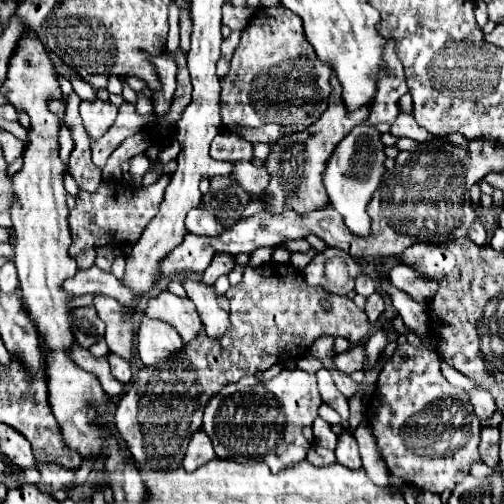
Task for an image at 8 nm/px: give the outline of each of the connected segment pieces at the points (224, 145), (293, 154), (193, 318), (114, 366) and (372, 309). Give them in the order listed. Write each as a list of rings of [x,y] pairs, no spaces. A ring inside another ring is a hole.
[[[221,131],[213,143],[211,143],[211,157],[217,161],[251,161],[253,159],[253,143],[249,143],[247,139],[237,141],[235,133],[225,133]],[[251,147],[251,153],[249,153]]]
[[[331,73],[331,97],[327,111],[303,133],[293,133],[291,137],[283,137],[271,147],[271,155],[265,161],[265,169],[271,173],[269,193],[271,199],[265,199],[265,205],[273,211],[309,211],[319,209],[321,205],[327,205],[327,193],[321,181],[321,169],[325,169],[325,161],[329,159],[329,153],[337,147],[337,141],[345,137],[353,127],[363,125],[363,121],[369,117],[369,105],[357,111],[347,111],[345,103],[341,99],[341,83],[335,73]]]
[[[167,289],[147,301],[145,313],[147,317],[169,321],[169,325],[177,329],[183,341],[191,341],[201,331],[201,319],[195,311],[193,301],[189,301],[187,297],[177,297]]]
[[[109,353],[109,364],[111,368],[111,375],[119,381],[119,383],[129,383],[131,381],[131,365],[125,361],[125,359],[121,359],[121,357],[117,357],[117,355],[113,355],[113,353]]]
[[[373,293],[373,295],[367,299],[367,305],[365,305],[365,313],[367,313],[367,319],[369,319],[371,325],[379,321],[379,317],[383,315],[383,309],[385,309],[383,297],[377,297],[377,293]]]

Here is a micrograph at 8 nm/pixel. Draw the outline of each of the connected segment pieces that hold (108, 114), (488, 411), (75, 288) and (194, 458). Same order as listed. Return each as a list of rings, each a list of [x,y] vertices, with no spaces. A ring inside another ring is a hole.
[[[101,99],[81,101],[79,113],[81,113],[83,125],[87,129],[87,135],[97,139],[97,137],[101,137],[101,133],[105,133],[113,125],[117,107],[111,105],[109,101],[101,101]]]
[[[475,391],[471,395],[471,401],[473,401],[473,407],[475,407],[477,417],[481,421],[485,421],[485,419],[489,419],[493,415],[493,397],[491,397],[491,393],[487,393],[487,391]]]
[[[91,267],[87,271],[77,271],[75,277],[67,279],[63,283],[63,291],[71,293],[71,295],[87,295],[87,293],[105,293],[113,299],[117,299],[119,303],[129,303],[131,301],[131,291],[125,289],[125,285],[121,285],[121,281],[99,269],[99,267]]]
[[[199,429],[197,433],[193,433],[191,443],[189,443],[189,449],[187,449],[187,455],[185,455],[185,459],[183,459],[185,469],[195,471],[195,469],[199,469],[203,463],[211,461],[213,457],[217,457],[217,455],[213,453],[213,445],[211,445],[209,437],[203,433],[203,429]]]

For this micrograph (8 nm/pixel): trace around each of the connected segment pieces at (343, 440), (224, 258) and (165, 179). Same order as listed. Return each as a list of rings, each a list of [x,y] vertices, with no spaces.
[[[343,431],[339,435],[335,456],[337,463],[341,463],[341,465],[345,465],[349,469],[359,469],[361,467],[361,457],[359,457],[359,451],[357,451],[357,441],[347,431]]]
[[[219,255],[217,259],[213,259],[213,263],[209,265],[209,269],[203,273],[205,283],[215,283],[221,275],[229,275],[235,267],[235,257],[233,255]]]
[[[163,173],[161,179],[149,187],[133,187],[133,185],[107,185],[101,183],[101,187],[95,193],[79,191],[77,203],[69,213],[69,229],[71,229],[71,249],[69,255],[75,257],[77,253],[89,249],[89,247],[103,247],[111,245],[115,239],[123,241],[137,241],[149,225],[149,221],[157,215],[159,201],[163,201],[165,187],[169,185],[169,175]]]

